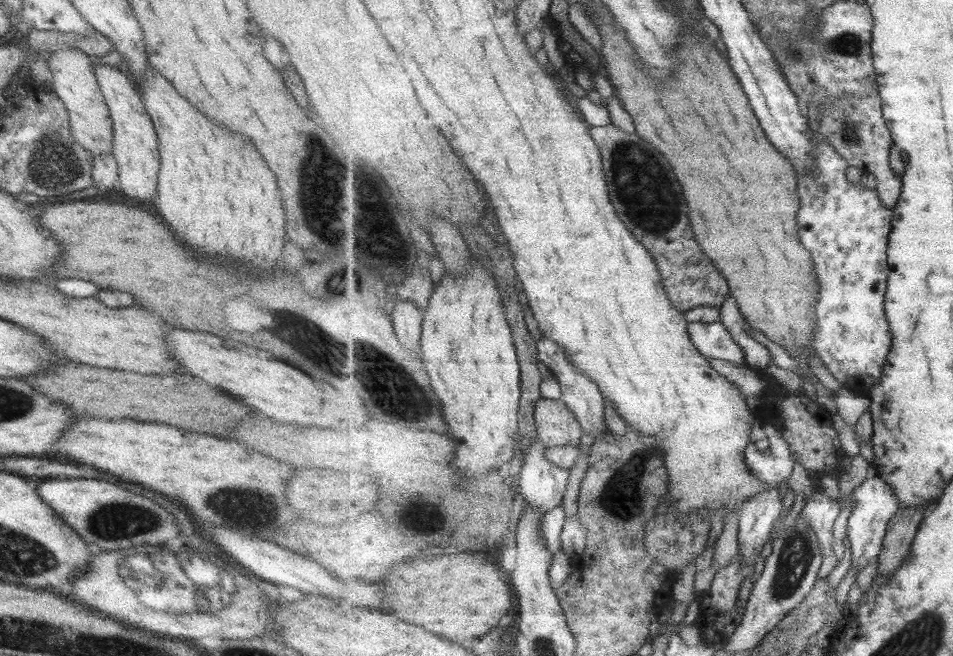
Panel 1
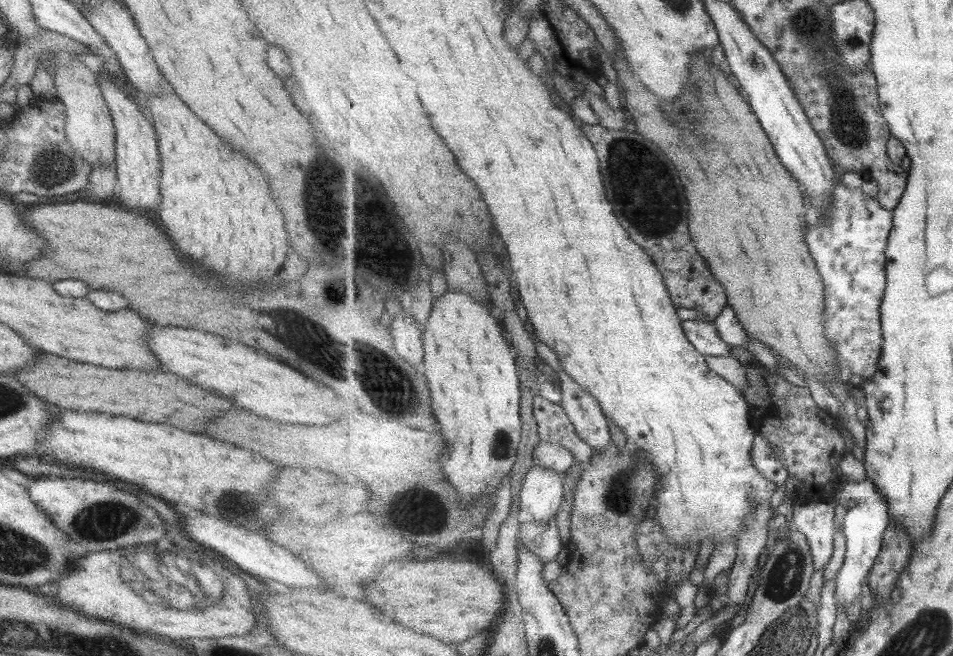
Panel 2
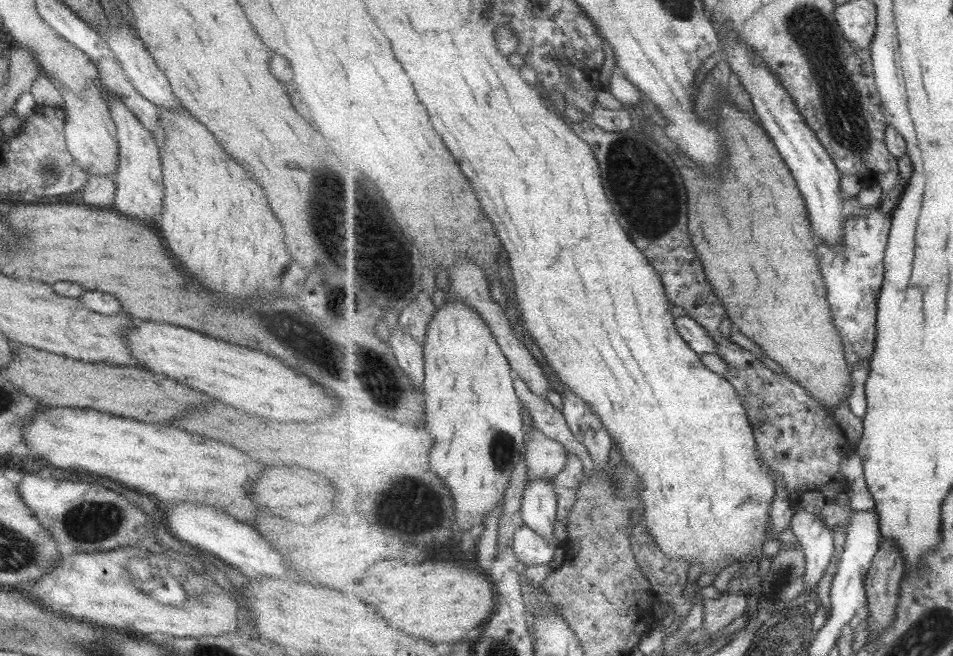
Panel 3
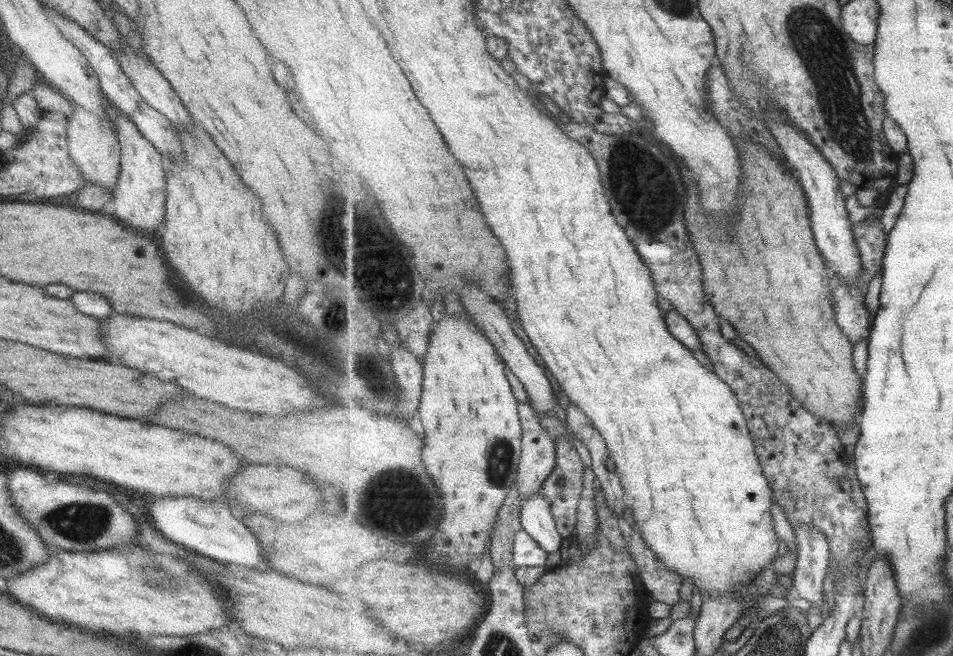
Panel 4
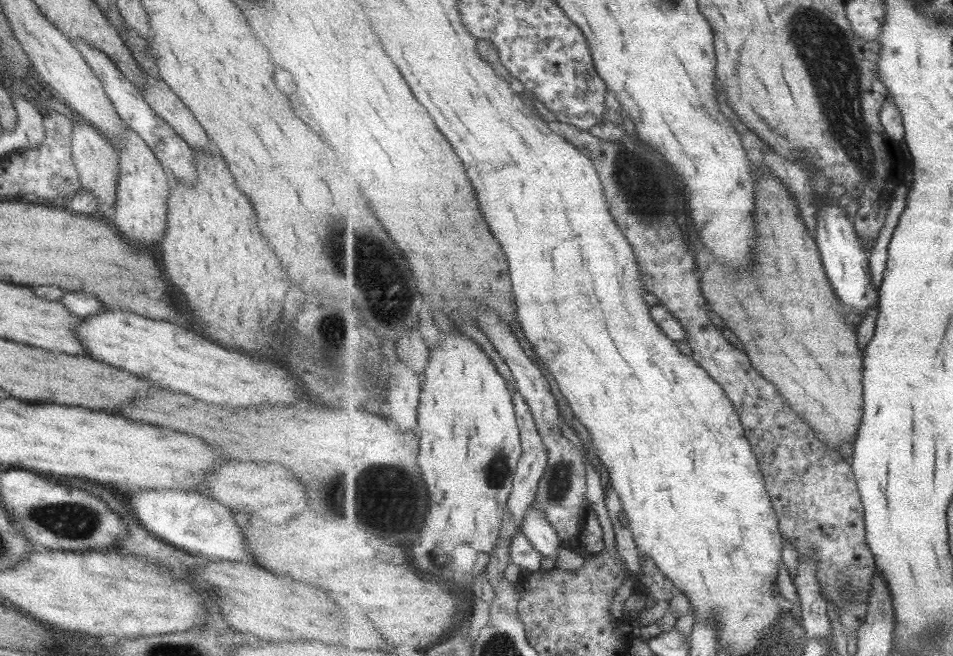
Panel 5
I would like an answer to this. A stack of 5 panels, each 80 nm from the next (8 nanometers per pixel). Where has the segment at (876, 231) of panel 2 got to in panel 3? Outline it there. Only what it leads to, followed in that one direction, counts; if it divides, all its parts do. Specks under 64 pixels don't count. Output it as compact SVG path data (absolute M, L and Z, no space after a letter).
M865 207L861 217L849 213L843 241L839 245L829 247L829 244L819 240L817 252L820 255L822 273L826 278L834 322L840 330L850 368L861 360L870 364L872 354L876 352L878 299L886 277L884 259L891 230L891 213L876 207Z

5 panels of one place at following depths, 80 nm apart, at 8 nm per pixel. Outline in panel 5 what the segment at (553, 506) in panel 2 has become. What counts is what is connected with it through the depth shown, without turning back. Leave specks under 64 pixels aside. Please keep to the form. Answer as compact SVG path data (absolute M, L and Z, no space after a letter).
M535 503L527 512L522 532L531 544L545 556L547 564L553 566L554 560L557 560L559 556L559 548L562 547L561 539L553 525L545 519L543 512L536 508Z

